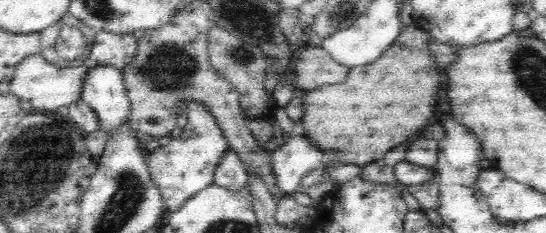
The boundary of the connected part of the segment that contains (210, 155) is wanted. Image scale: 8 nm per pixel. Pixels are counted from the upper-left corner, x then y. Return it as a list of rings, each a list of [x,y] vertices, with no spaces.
[[[186,99],[185,104],[185,126],[172,135],[172,140],[165,147],[146,152],[148,171],[160,190],[163,207],[169,213],[176,211],[189,197],[214,183],[216,165],[228,147],[227,139],[211,109],[201,101],[193,99]]]

